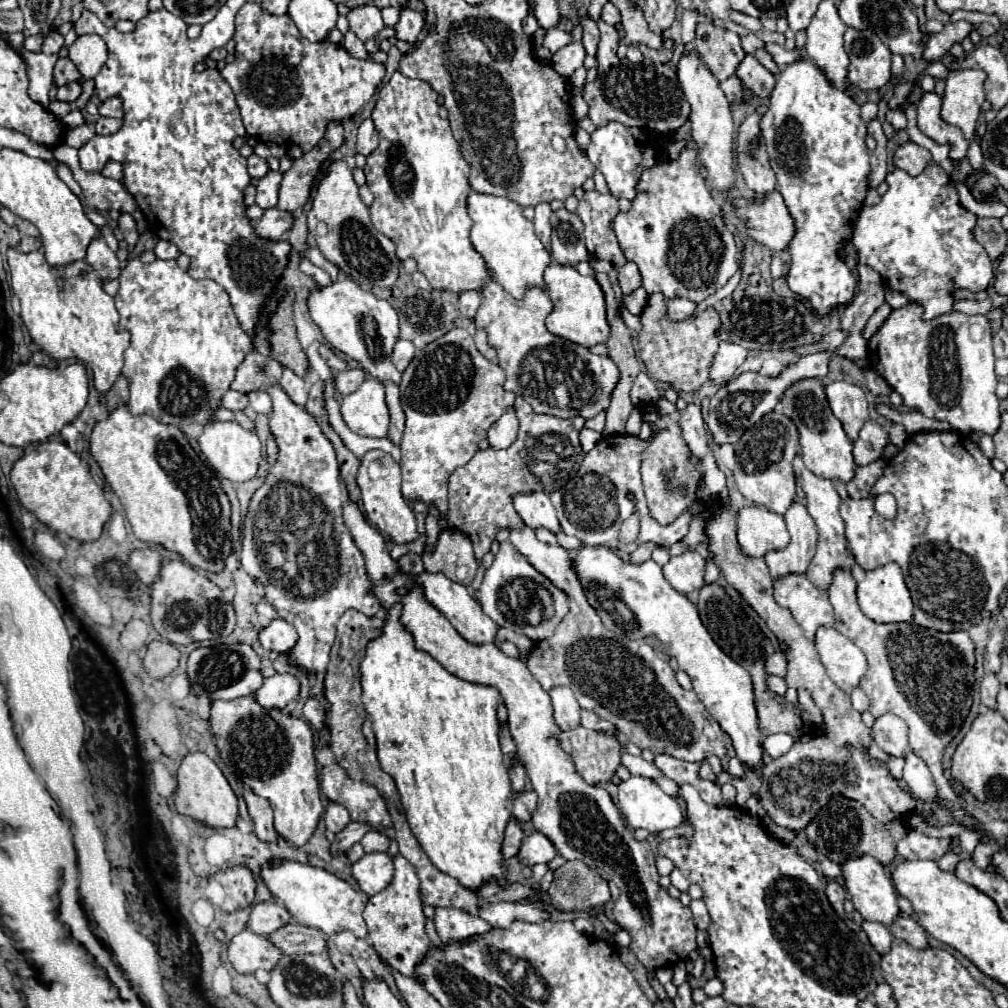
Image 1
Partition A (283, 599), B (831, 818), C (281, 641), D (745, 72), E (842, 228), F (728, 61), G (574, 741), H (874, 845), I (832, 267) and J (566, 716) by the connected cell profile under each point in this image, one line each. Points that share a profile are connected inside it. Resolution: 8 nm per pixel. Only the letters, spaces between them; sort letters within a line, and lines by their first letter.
A
B H
C
D
E I
F
G
J

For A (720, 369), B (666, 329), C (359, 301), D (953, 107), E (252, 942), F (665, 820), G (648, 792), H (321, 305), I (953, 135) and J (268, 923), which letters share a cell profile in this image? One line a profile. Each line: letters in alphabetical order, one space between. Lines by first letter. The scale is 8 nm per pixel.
A
B
C H
D
E
F G
I
J

